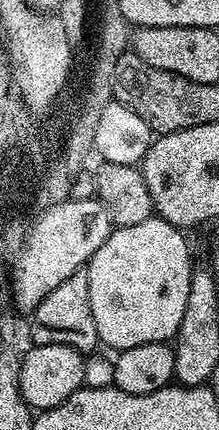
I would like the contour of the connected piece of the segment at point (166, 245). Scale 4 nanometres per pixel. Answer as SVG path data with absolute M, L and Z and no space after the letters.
M153 216L142 220L142 224L130 224L129 226L116 226L112 235L94 252L94 256L88 261L88 283L90 284L90 312L94 312L94 328L98 328L98 336L103 345L113 346L113 351L119 352L138 348L138 344L154 344L155 342L168 342L175 339L178 328L182 324L182 315L186 312L186 299L190 296L190 284L192 283L192 254L188 251L188 242L184 239L185 231L178 226L171 226L170 223L159 216Z

